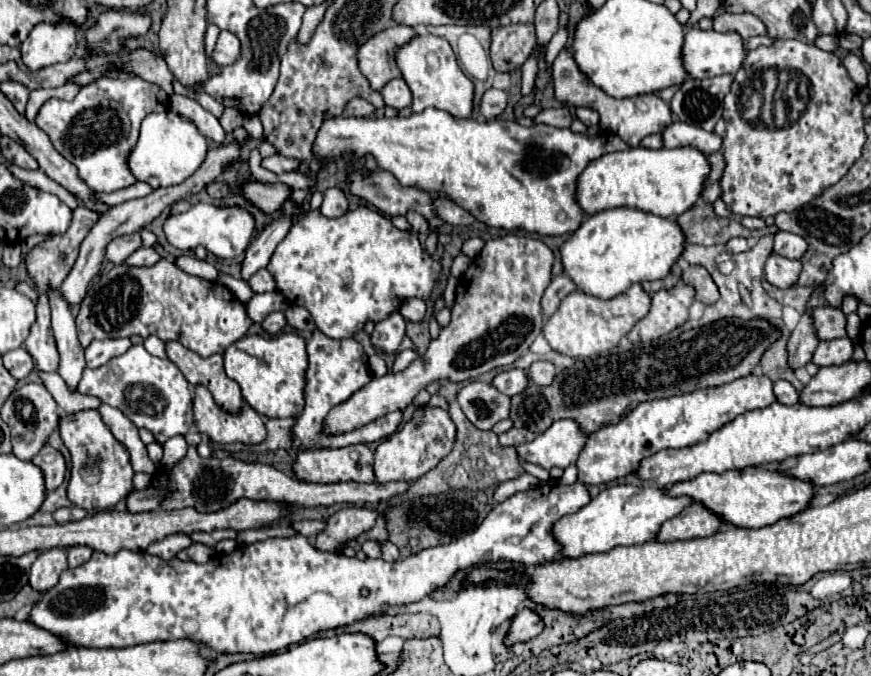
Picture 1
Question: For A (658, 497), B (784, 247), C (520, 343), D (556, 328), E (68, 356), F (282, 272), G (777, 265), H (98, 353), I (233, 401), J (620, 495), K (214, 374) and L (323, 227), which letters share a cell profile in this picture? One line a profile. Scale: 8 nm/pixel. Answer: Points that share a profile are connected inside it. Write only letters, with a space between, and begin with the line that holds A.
A J
B
C
D
E
F L
G
H
I K

